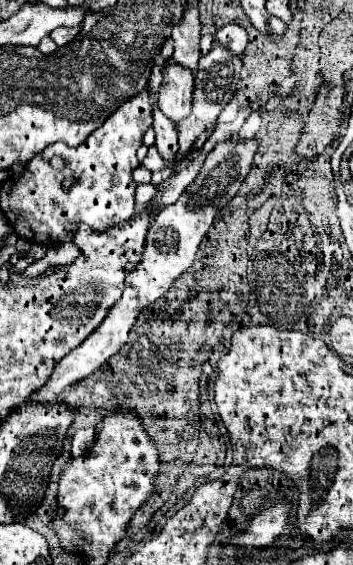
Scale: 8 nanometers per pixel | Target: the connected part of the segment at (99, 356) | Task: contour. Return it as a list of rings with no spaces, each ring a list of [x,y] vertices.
[[[224,139],[216,143],[216,147],[206,155],[198,177],[188,185],[188,191],[184,191],[176,203],[164,207],[150,223],[142,259],[134,267],[134,271],[128,273],[122,299],[114,305],[114,309],[110,309],[106,321],[102,321],[102,325],[82,345],[72,349],[66,357],[56,363],[46,385],[30,395],[34,403],[56,401],[72,383],[78,383],[90,373],[94,373],[126,345],[128,333],[134,327],[138,313],[144,311],[156,299],[160,299],[174,283],[174,279],[178,279],[186,269],[190,269],[198,245],[212,227],[216,213],[238,193],[246,175],[250,173],[258,145],[258,139]]]

